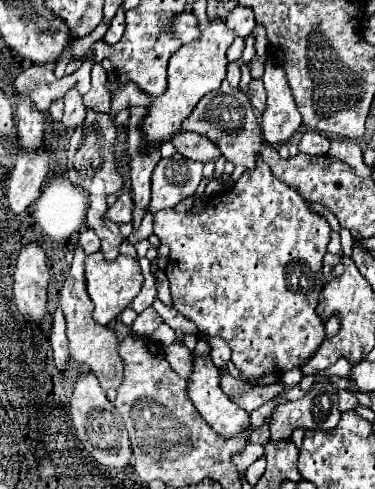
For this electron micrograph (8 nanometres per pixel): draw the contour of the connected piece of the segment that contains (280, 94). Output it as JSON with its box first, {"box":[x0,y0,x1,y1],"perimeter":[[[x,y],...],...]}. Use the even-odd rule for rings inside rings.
{"box":[262,63,302,145],"perimeter":[[[266,63],[266,73],[262,77],[268,103],[262,115],[262,139],[270,145],[286,143],[302,125],[302,117],[296,109],[288,81],[284,79],[284,67],[280,63]]]}

